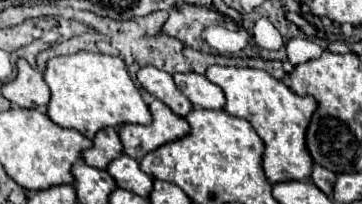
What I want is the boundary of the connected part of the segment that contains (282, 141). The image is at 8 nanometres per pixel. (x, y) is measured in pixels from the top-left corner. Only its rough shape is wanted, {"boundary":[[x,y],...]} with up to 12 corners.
{"boundary":[[210,66],[224,110],[264,140],[272,184],[310,178],[318,108],[264,70]]}

